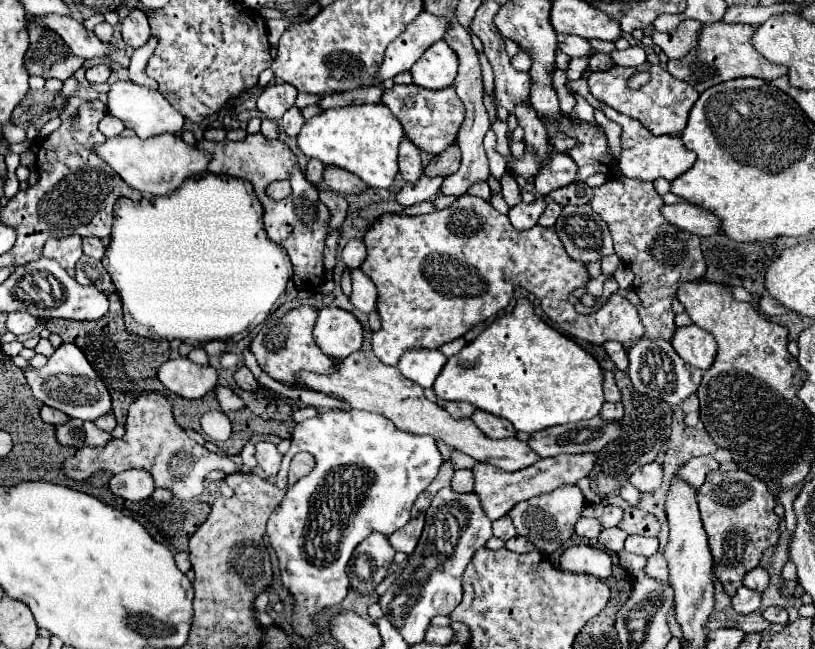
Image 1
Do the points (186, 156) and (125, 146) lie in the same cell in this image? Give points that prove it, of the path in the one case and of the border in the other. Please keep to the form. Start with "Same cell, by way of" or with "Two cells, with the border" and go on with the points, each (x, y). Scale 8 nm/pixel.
Same cell, by way of (155, 163)

